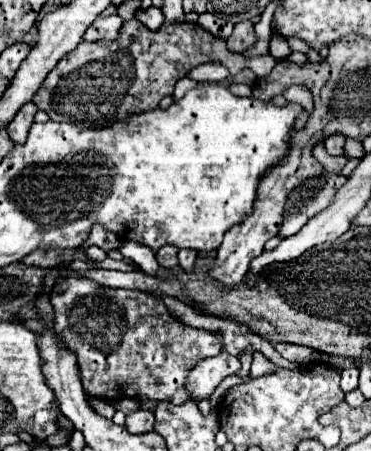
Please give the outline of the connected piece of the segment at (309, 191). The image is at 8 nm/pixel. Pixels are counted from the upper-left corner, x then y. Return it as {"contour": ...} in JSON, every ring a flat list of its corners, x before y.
{"contour":[[324,171,322,175,306,179,300,187,292,189,284,207,284,221,280,227,282,237,294,235,310,217,330,205,334,193,346,183,346,177]]}

